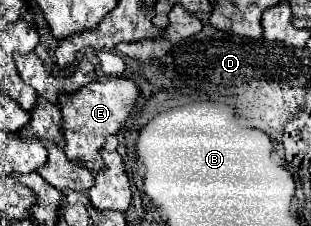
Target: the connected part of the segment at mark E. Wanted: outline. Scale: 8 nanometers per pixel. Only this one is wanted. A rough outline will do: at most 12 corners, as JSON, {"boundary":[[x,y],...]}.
{"boundary":[[100,79],[60,95],[66,157],[104,169],[100,151],[136,111],[140,87]]}

